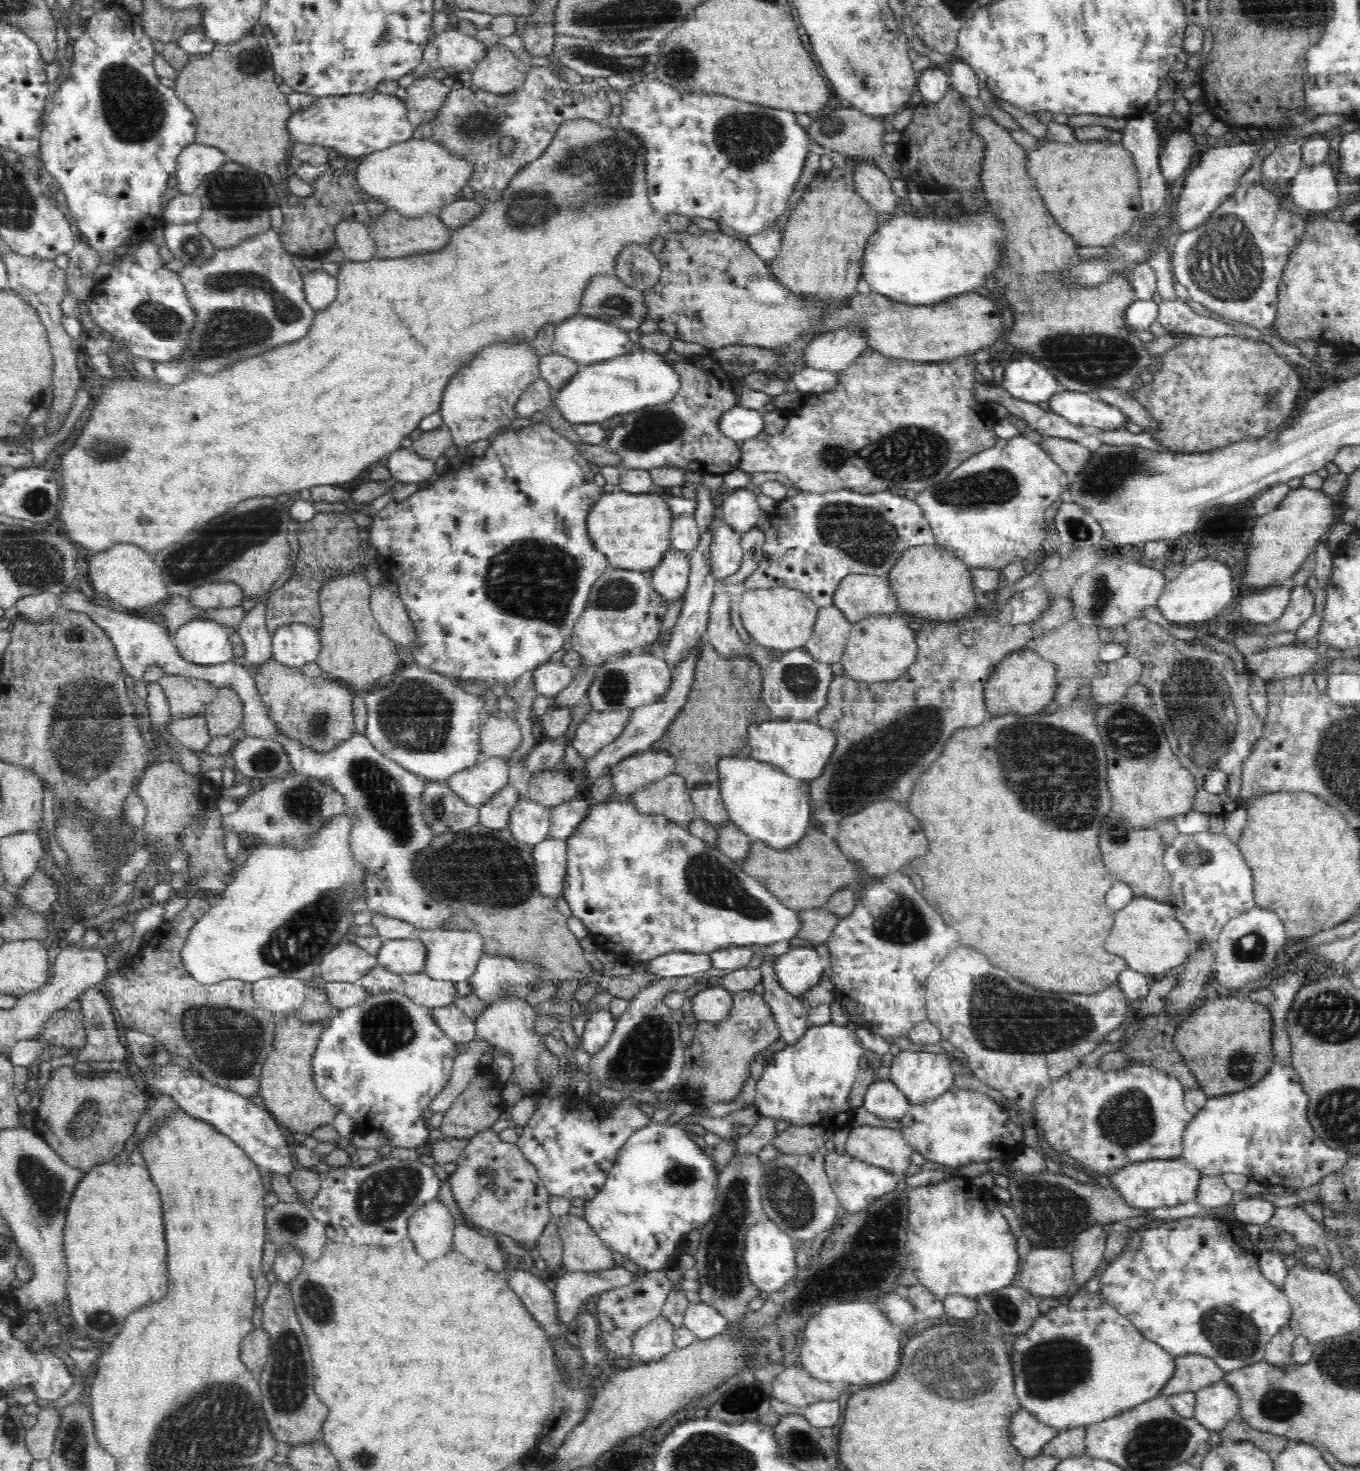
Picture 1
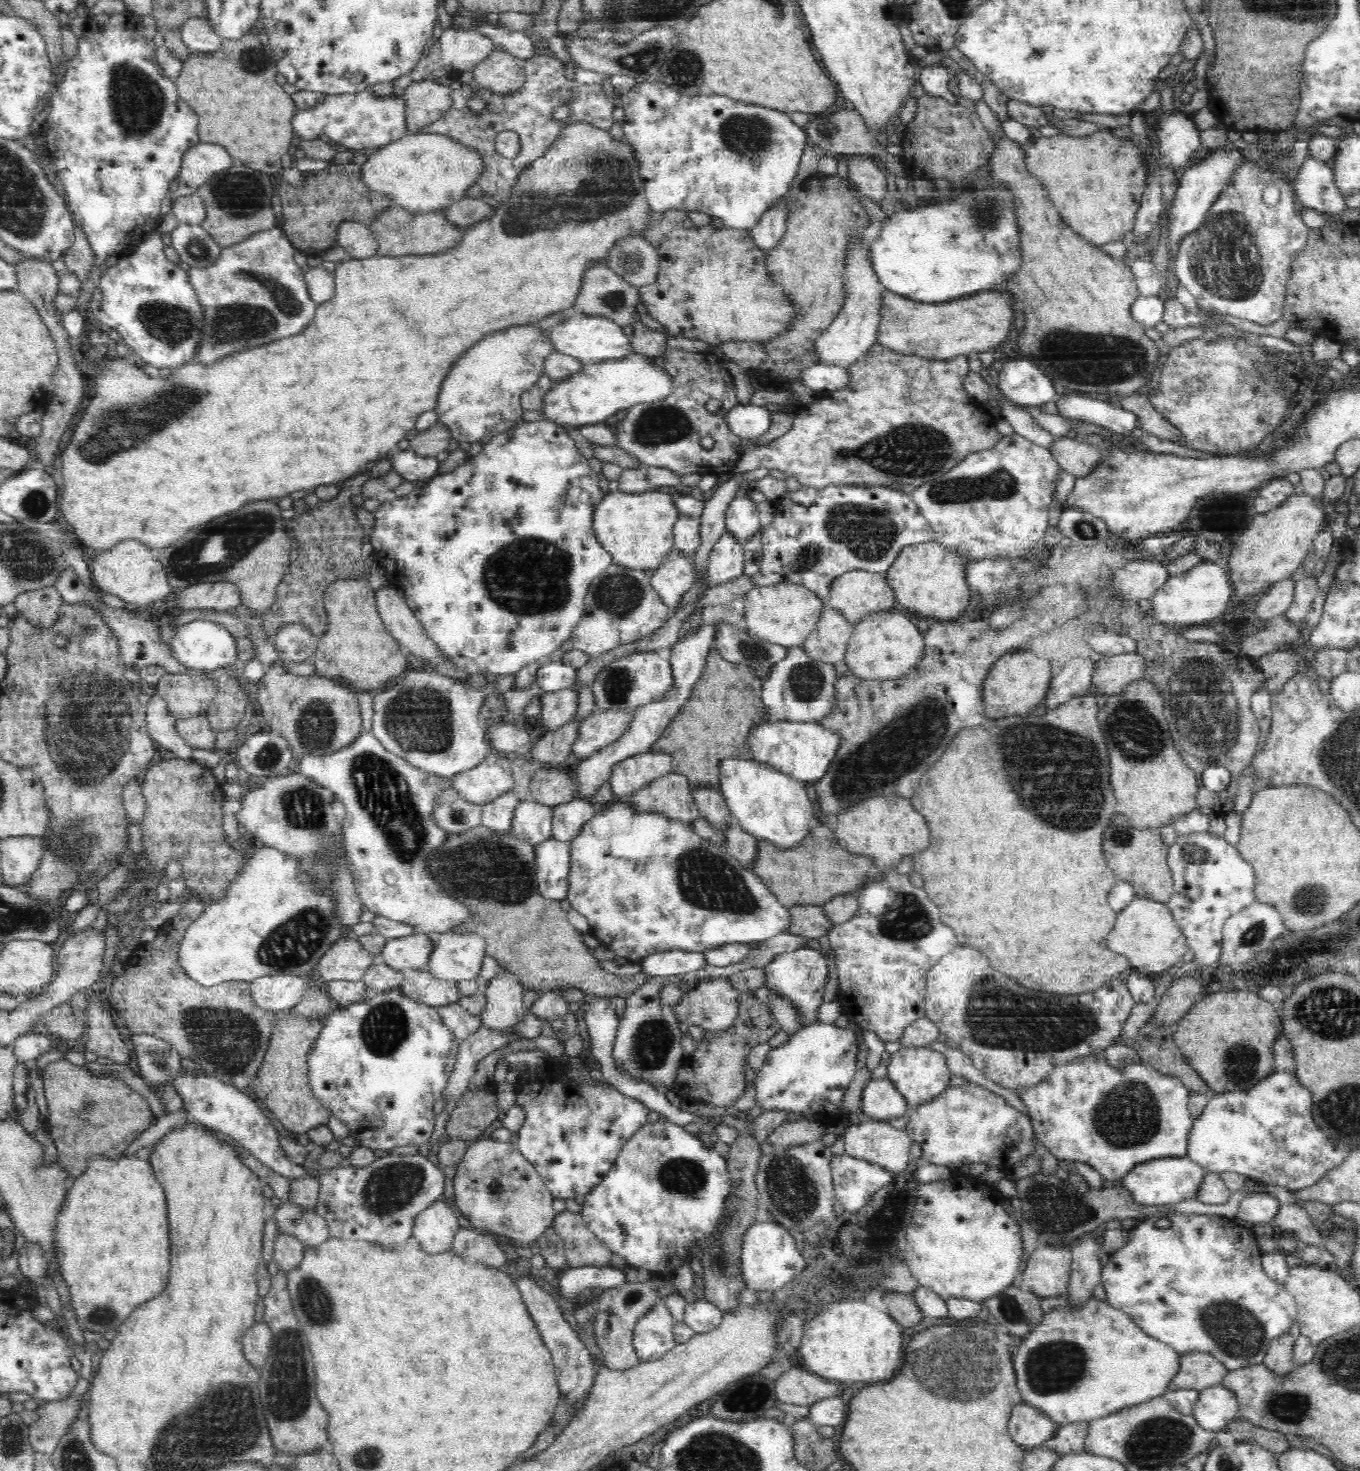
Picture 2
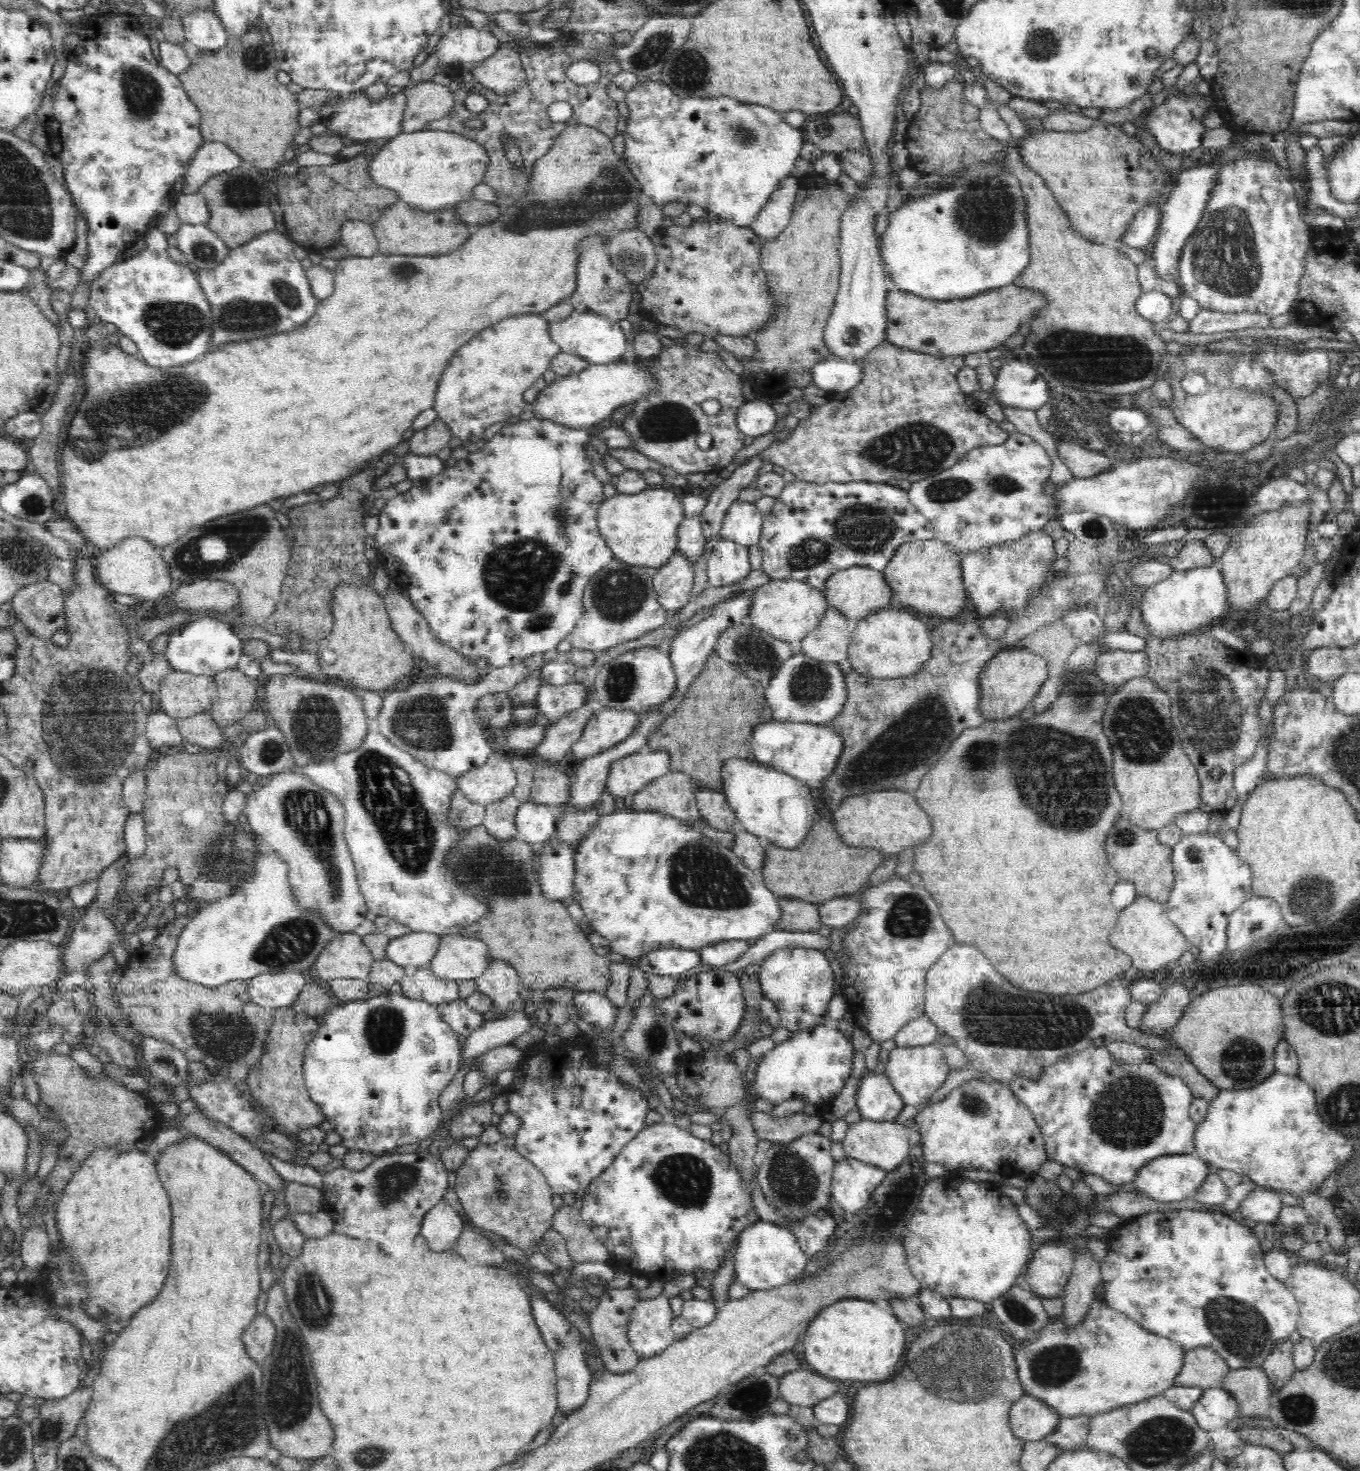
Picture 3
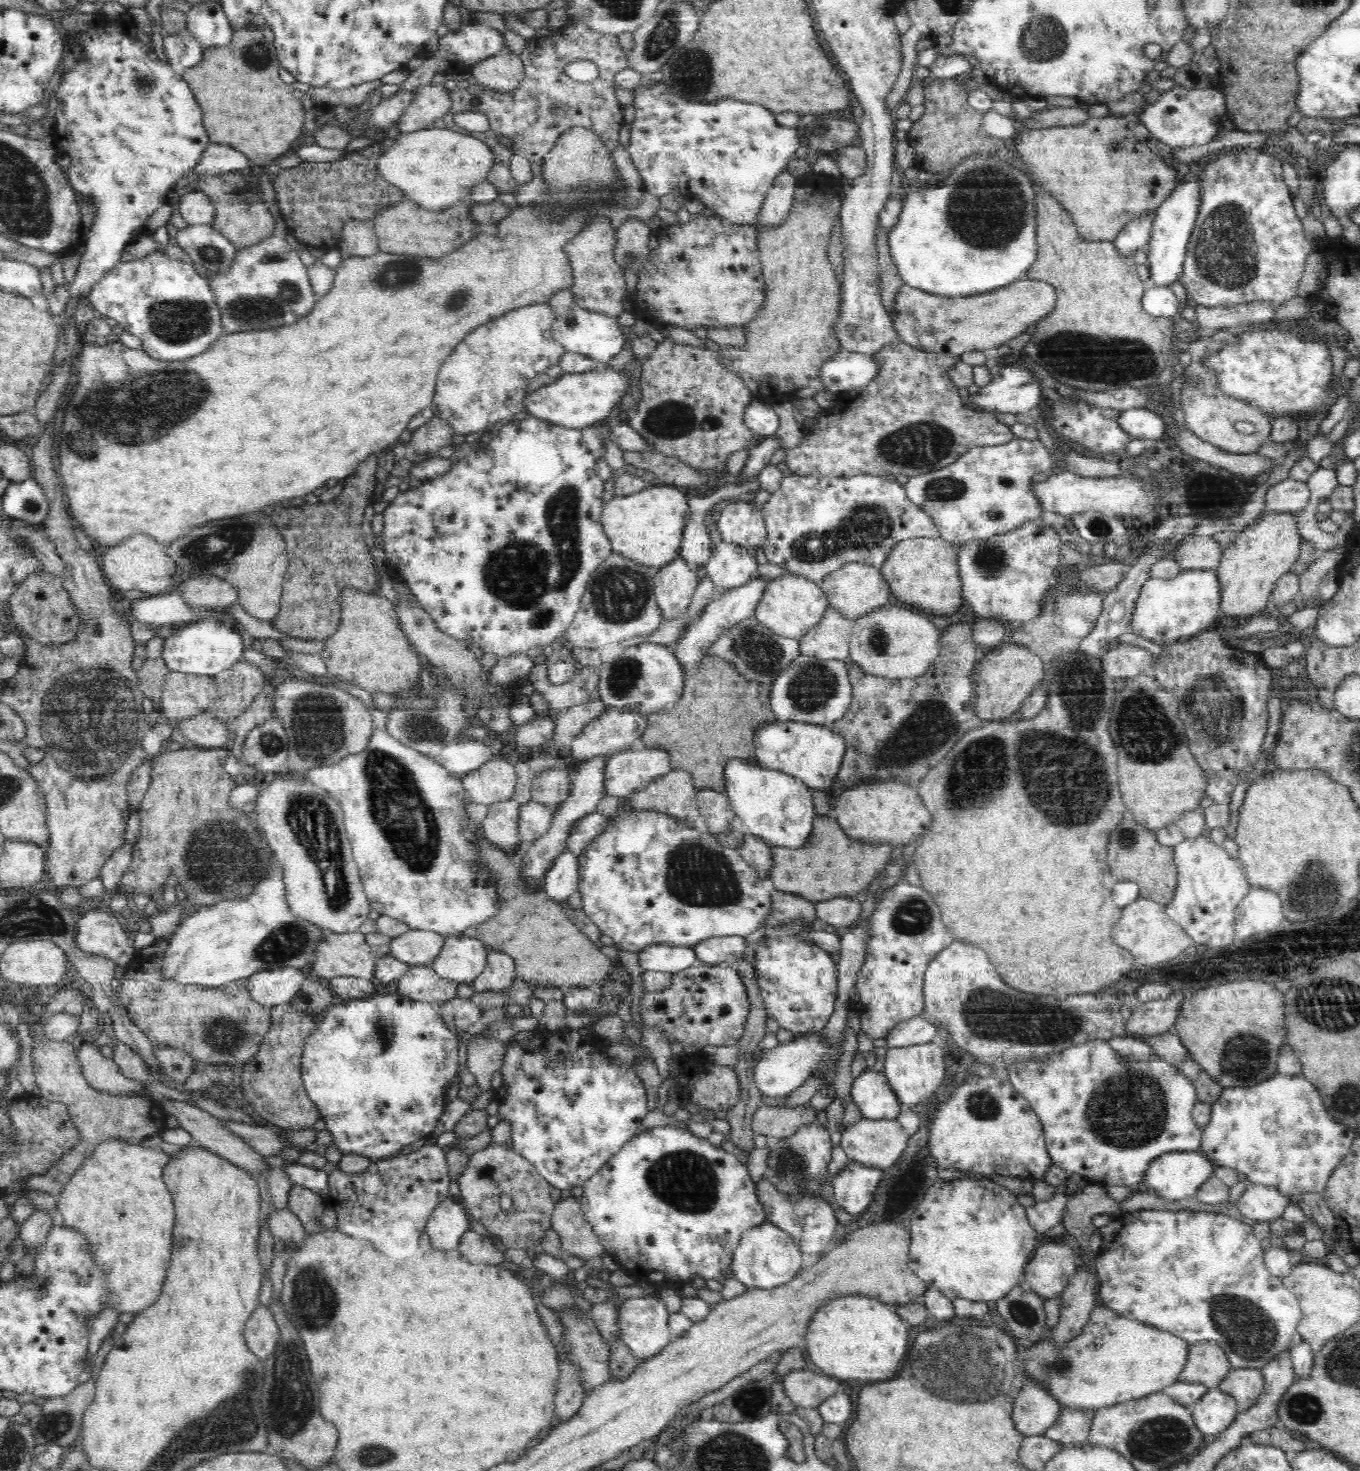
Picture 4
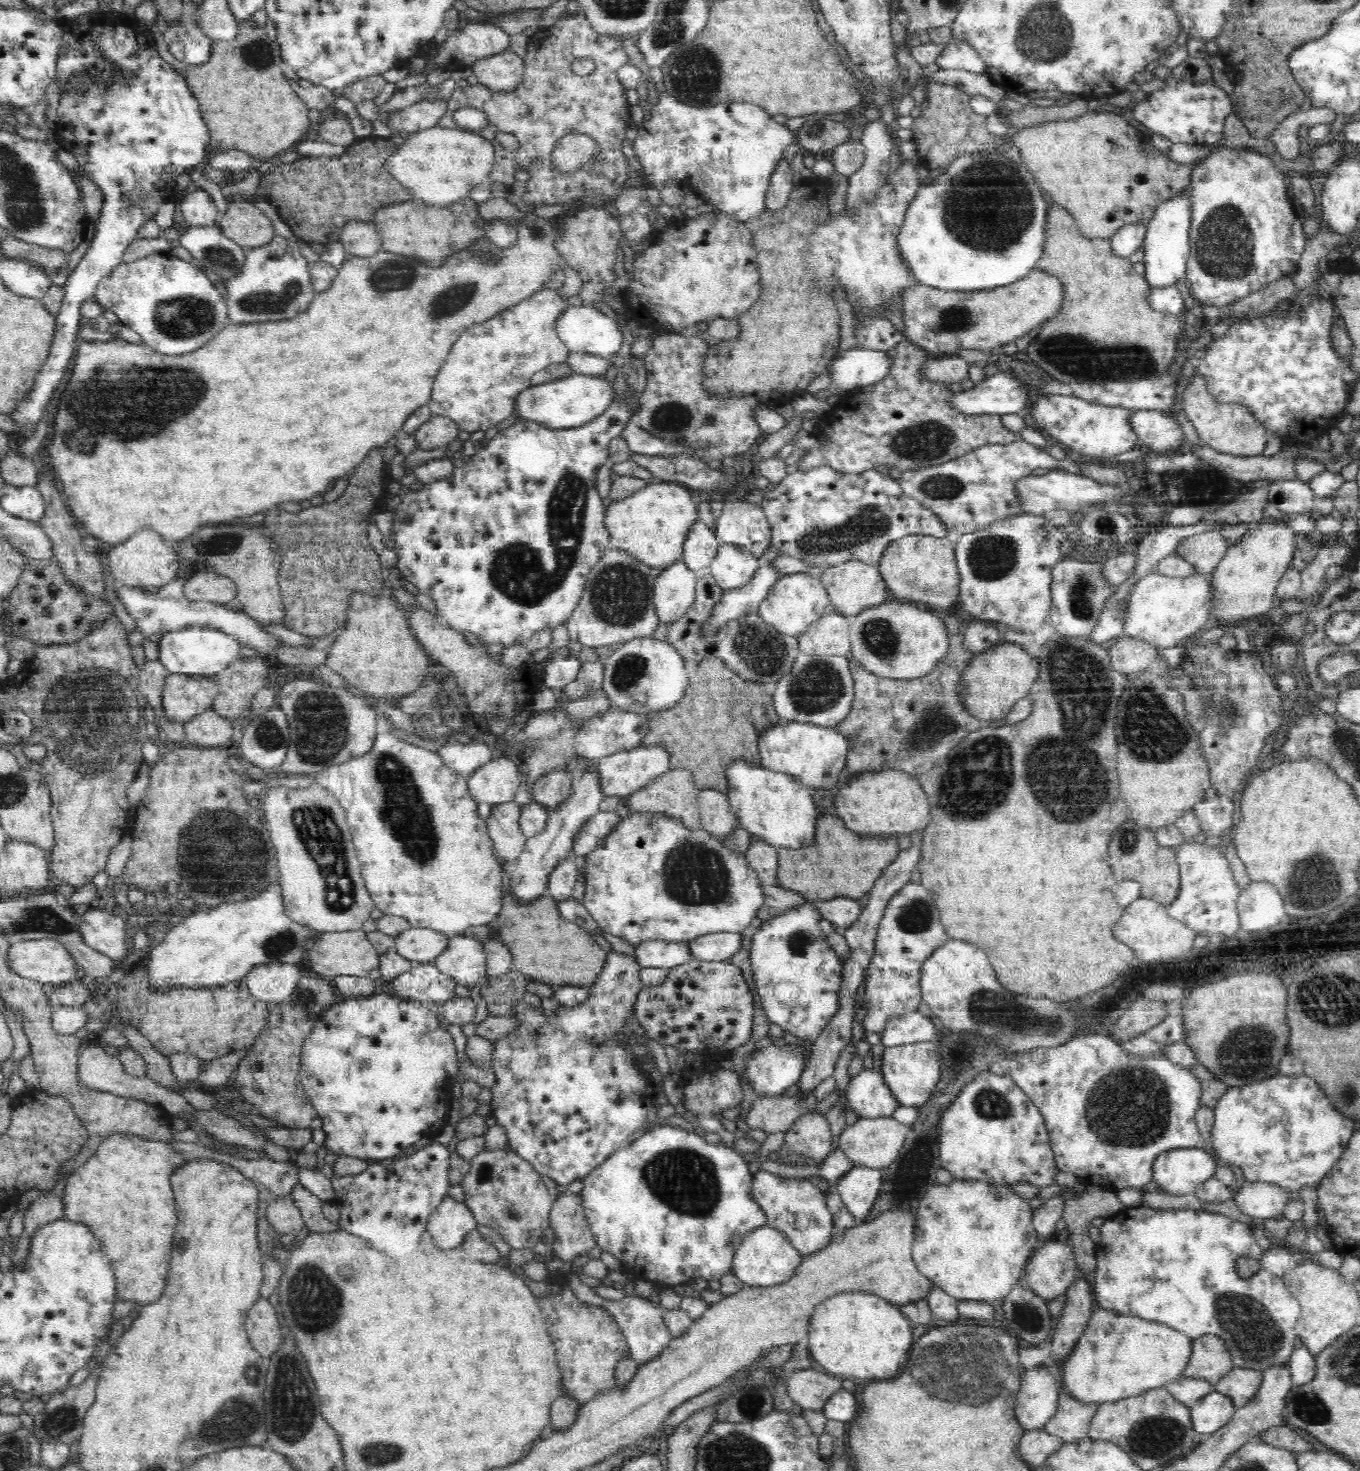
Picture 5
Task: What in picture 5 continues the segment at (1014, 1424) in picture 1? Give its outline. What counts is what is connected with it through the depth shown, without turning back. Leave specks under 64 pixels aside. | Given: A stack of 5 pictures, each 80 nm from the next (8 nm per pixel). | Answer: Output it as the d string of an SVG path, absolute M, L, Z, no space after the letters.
M1039 1365L1026 1369L1016 1400L1018 1424L1025 1431L1044 1429L1056 1414L1059 1400L1059 1383L1053 1369Z

